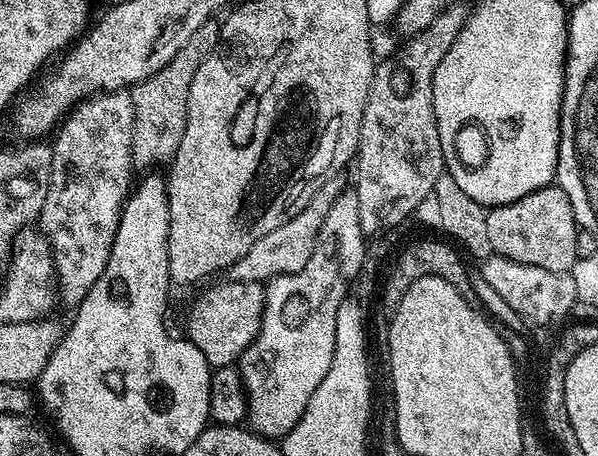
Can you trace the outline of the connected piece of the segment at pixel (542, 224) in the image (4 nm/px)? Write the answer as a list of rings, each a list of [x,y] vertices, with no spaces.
[[[557,184],[545,185],[542,189],[532,191],[512,203],[495,205],[486,214],[488,227],[488,240],[493,252],[500,257],[507,257],[516,263],[528,263],[528,267],[544,267],[544,271],[570,272],[570,268],[578,262],[579,256],[576,251],[576,235],[580,228],[572,203],[563,189]]]

